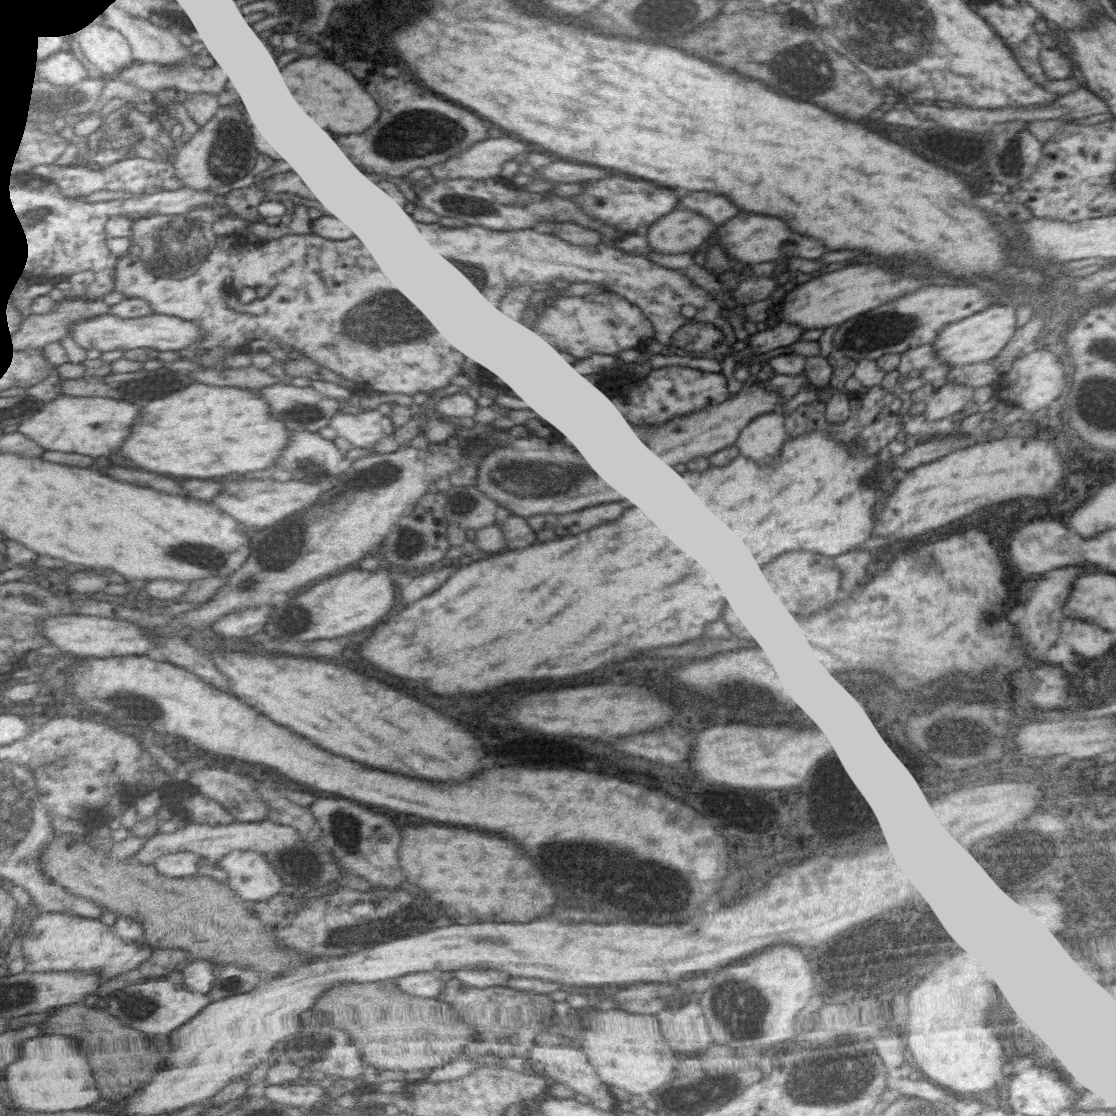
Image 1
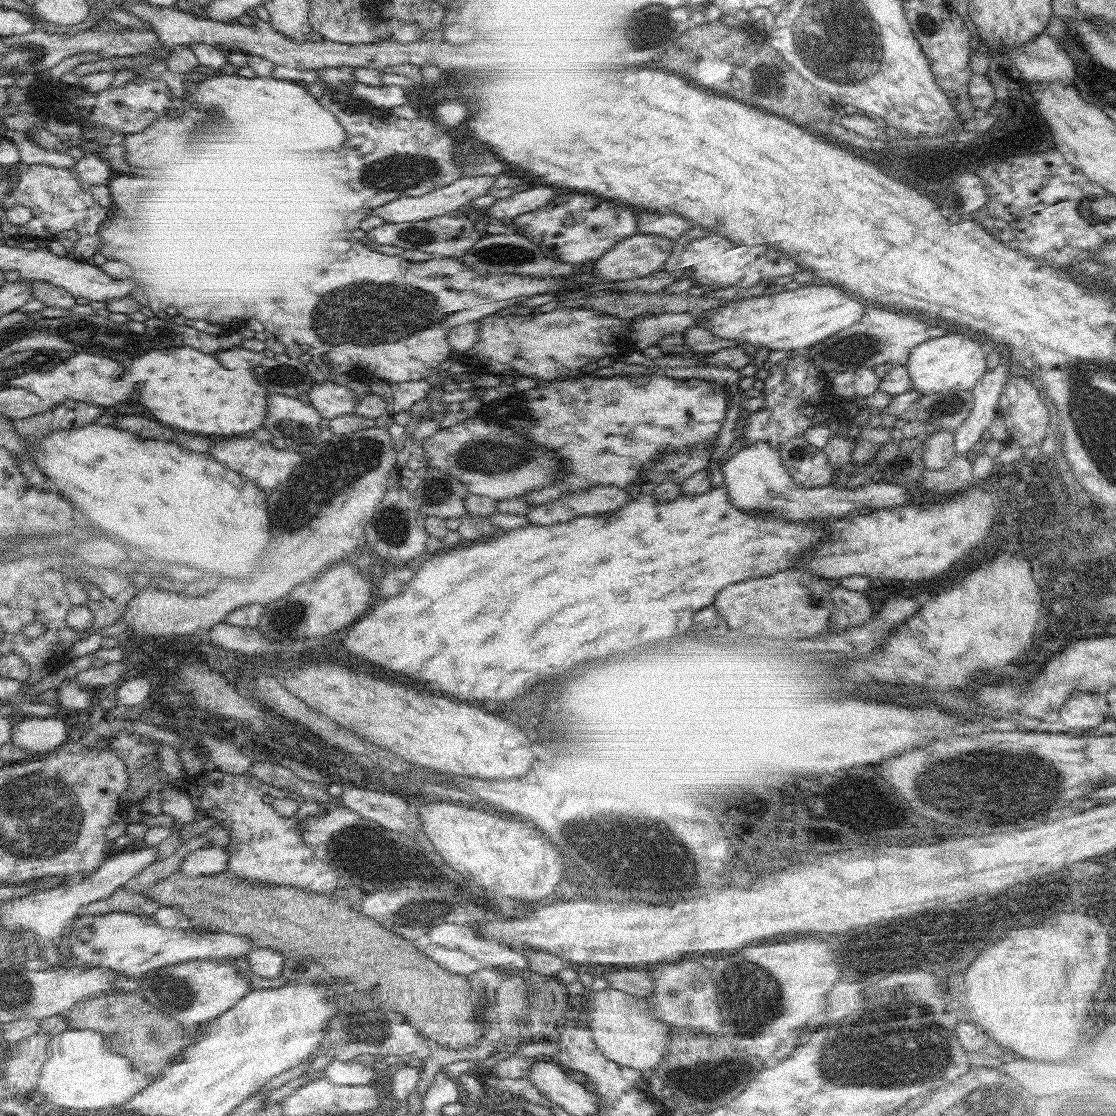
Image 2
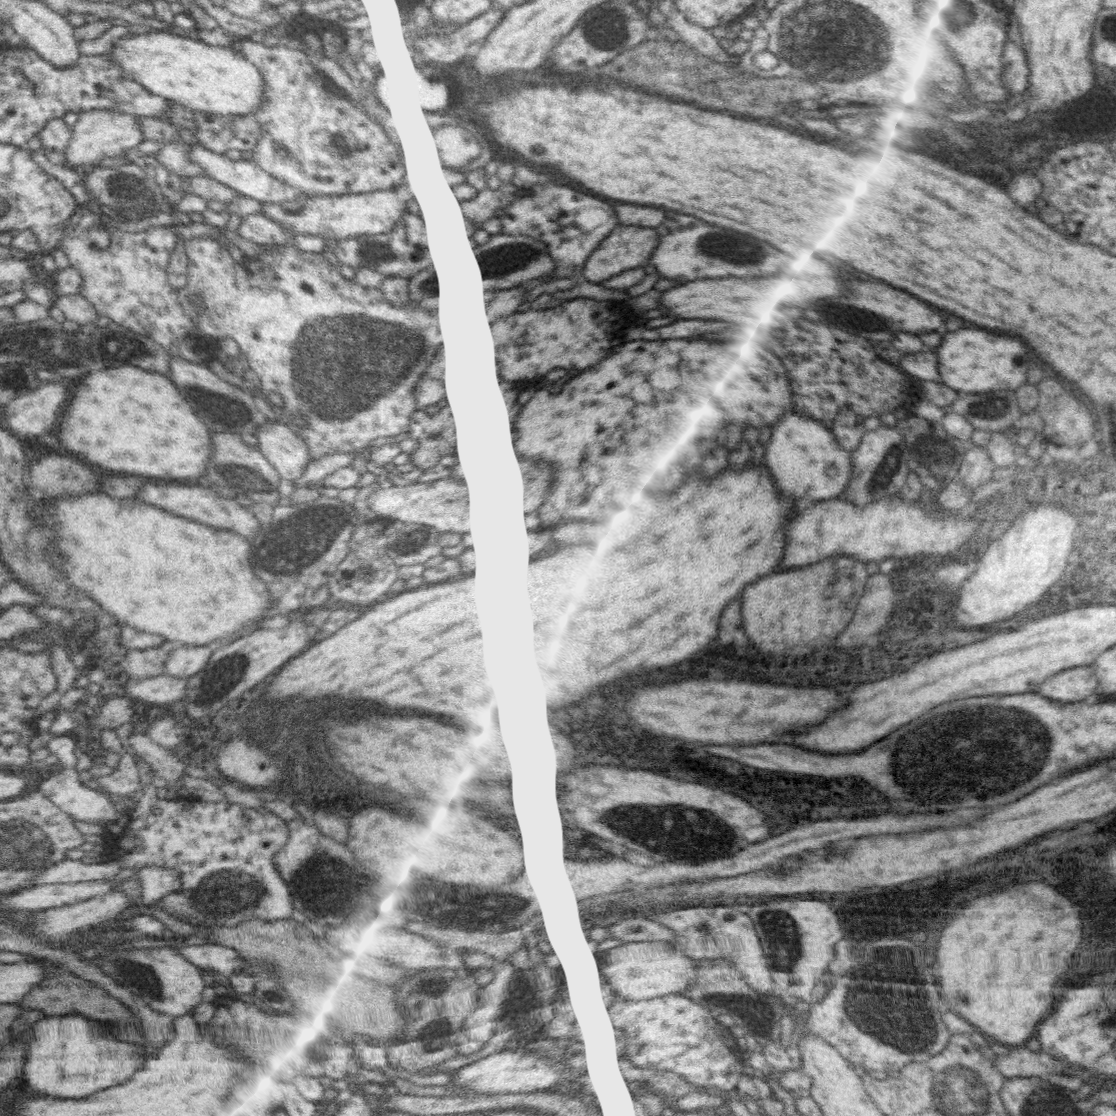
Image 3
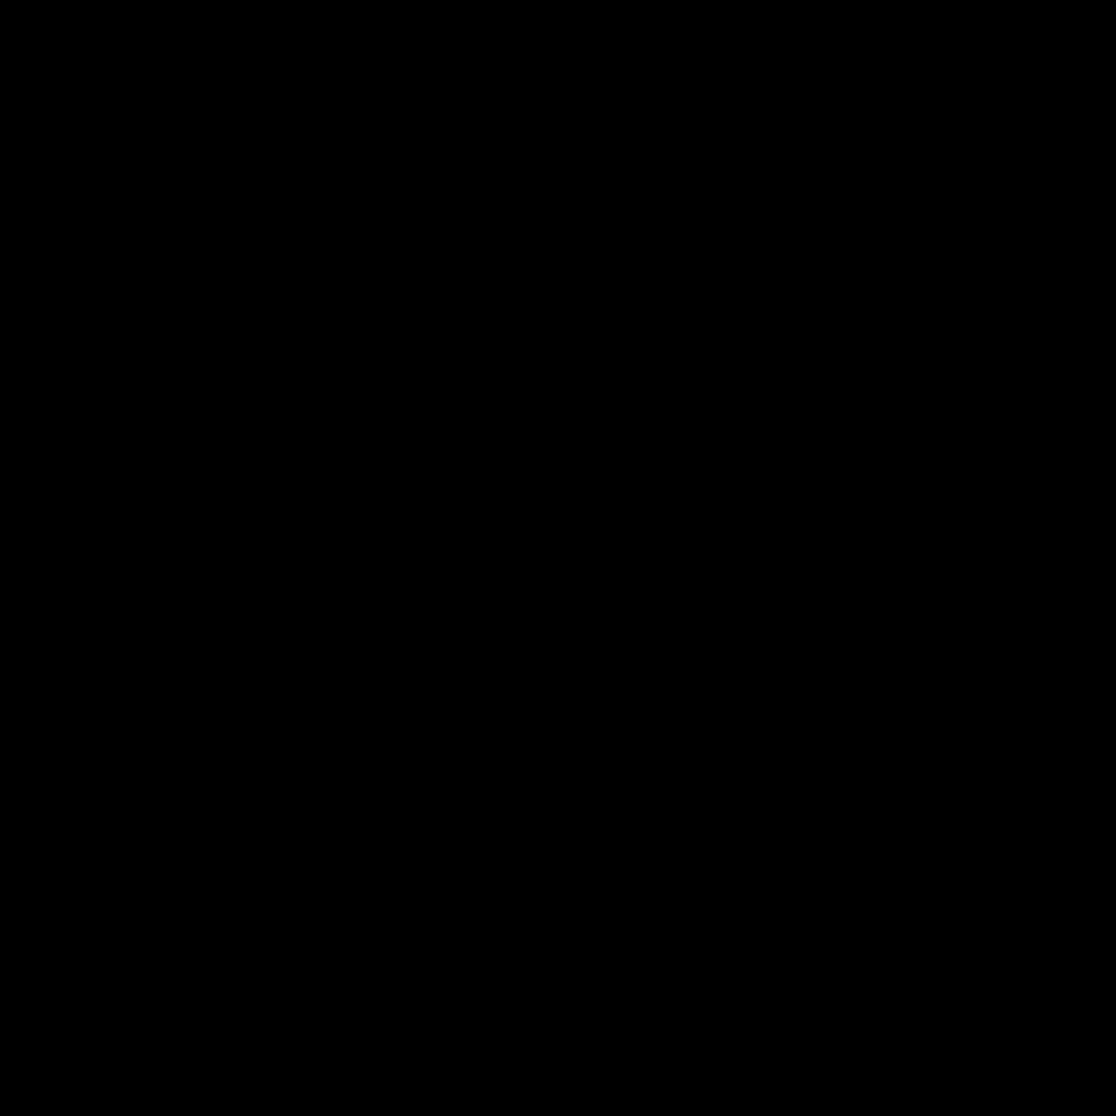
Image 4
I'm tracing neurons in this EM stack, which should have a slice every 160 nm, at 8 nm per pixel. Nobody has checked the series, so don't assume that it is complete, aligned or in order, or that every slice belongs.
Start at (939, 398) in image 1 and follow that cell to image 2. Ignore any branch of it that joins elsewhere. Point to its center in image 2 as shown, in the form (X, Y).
(937, 453)

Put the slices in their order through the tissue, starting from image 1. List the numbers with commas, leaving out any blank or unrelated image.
1, 2, 3

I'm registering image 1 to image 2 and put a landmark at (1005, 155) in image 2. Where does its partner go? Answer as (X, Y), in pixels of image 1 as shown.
(1067, 131)

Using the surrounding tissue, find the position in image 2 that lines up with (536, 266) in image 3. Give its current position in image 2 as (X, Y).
(513, 271)

